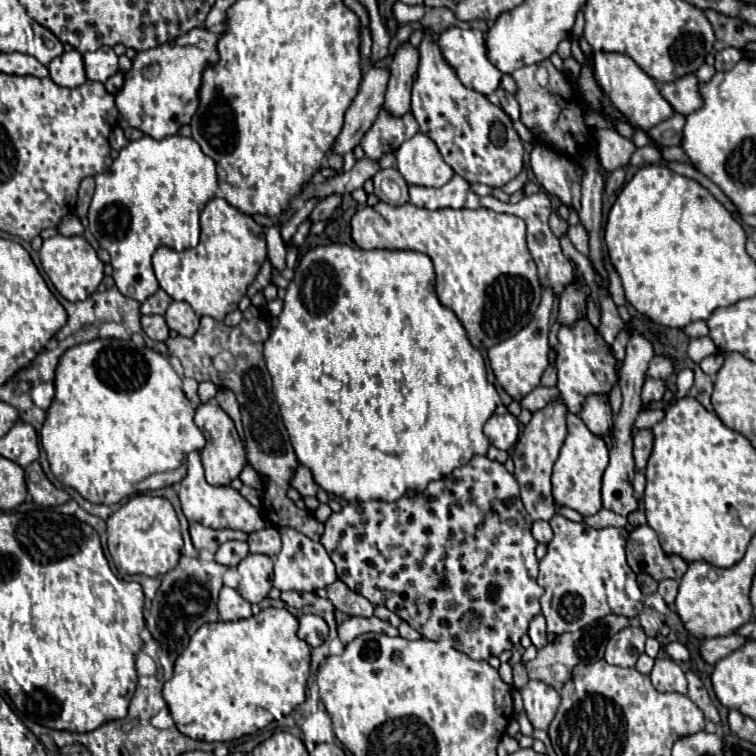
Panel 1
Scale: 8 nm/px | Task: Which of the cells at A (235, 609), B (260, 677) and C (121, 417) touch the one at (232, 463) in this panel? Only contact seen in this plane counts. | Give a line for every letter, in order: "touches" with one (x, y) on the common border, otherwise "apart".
A: apart
B: apart
C: touches (199, 429)

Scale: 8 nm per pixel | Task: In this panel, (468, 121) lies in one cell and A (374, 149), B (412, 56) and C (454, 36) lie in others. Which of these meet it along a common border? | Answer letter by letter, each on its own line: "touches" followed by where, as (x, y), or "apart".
A: touches (415, 120)
B: touches (414, 78)
C: touches (453, 70)

